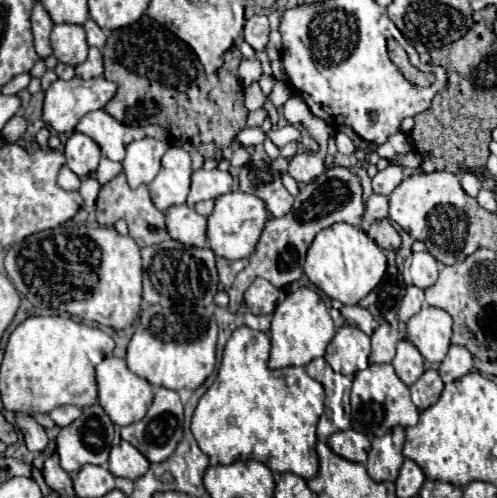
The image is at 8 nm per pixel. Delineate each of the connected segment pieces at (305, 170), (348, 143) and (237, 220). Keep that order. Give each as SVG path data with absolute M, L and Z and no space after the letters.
M319 151L319 153L297 153L295 157L289 159L287 171L297 183L309 183L325 171L323 157L325 157L323 151Z
M337 133L335 135L335 141L337 141L337 151L343 153L343 155L351 155L355 151L355 145L353 141L345 135L345 133Z
M243 191L225 193L215 199L215 209L207 217L207 243L217 257L225 257L225 259L249 257L255 251L255 245L259 241L259 235L267 219L269 219L267 209L263 201L259 201L259 197Z

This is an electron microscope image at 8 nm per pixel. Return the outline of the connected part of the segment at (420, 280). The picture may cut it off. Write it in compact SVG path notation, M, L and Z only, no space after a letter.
M411 253L404 263L401 273L406 285L417 285L421 289L431 287L439 275L439 263L431 253Z

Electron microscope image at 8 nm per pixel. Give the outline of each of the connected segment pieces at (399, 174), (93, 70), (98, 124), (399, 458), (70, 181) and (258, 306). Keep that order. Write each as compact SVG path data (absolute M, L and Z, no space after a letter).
M387 165L385 169L377 171L377 175L373 177L373 191L381 195L389 195L401 181L403 181L403 167Z
M89 47L87 61L79 63L75 67L75 71L77 71L77 77L81 77L81 79L91 79L91 77L103 75L103 57L101 57L101 51L95 49L95 47Z
M103 109L87 113L77 123L77 131L89 135L101 147L103 155L109 157L111 161L121 161L125 157L125 147L131 141L143 137L141 129L131 129L127 125L121 125Z
M396 426L387 435L373 439L369 461L365 467L375 481L397 479L399 465L403 465L405 459L402 454L405 437L405 428Z
M63 165L61 171L59 171L59 185L61 185L65 191L77 191L79 185L81 185L81 181L79 181L79 177L77 177L67 165Z
M255 279L245 291L245 305L253 315L271 315L279 299L279 289L267 279Z

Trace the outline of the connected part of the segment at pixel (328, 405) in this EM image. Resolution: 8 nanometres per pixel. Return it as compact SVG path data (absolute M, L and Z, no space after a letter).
M313 359L305 369L315 381L323 385L325 391L325 408L317 423L317 439L327 441L335 431L350 428L352 379L336 373L325 359Z

